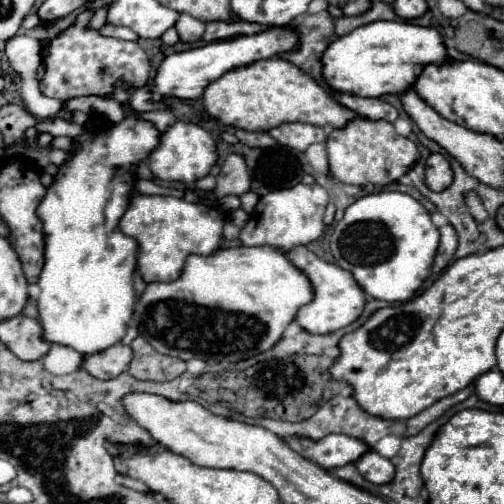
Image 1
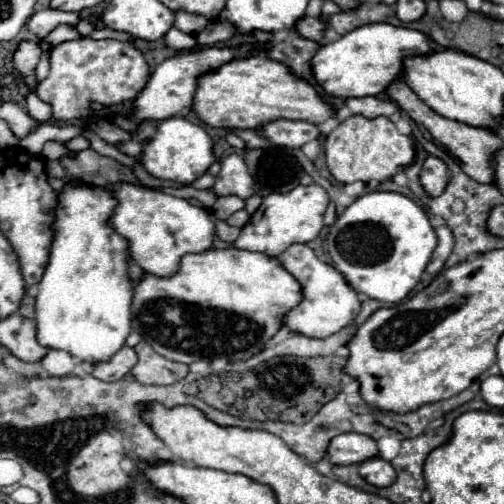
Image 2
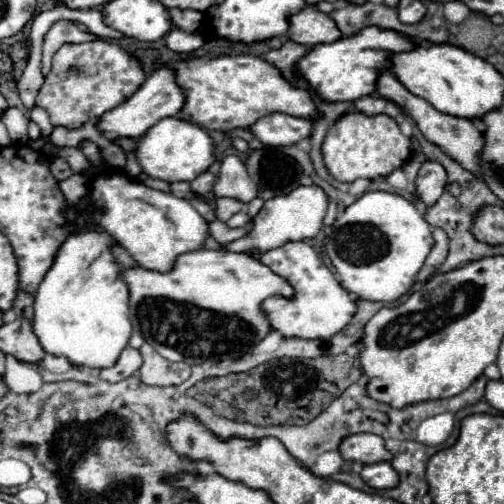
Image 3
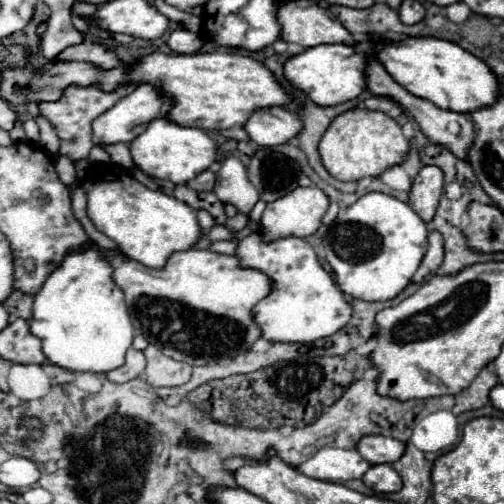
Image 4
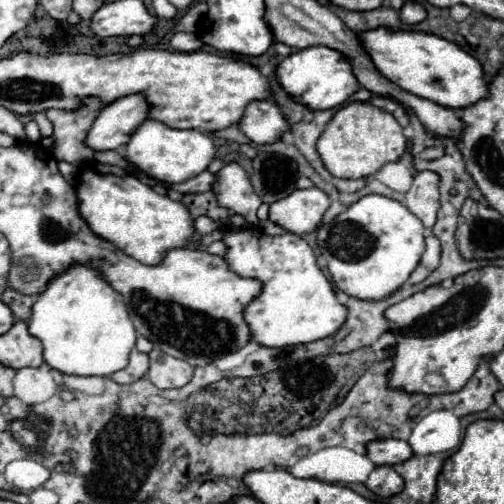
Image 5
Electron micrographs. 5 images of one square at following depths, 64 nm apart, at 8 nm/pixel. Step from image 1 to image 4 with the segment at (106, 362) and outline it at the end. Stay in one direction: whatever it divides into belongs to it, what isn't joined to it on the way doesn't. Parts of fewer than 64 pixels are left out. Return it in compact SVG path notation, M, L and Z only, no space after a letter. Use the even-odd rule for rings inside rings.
M130 348L130 350L126 352L126 362L124 362L120 368L116 368L116 370L104 374L104 376L106 376L110 382L128 382L128 380L132 380L132 378L138 378L138 376L144 372L144 368L146 368L146 358L144 358L144 354L142 354L140 350Z

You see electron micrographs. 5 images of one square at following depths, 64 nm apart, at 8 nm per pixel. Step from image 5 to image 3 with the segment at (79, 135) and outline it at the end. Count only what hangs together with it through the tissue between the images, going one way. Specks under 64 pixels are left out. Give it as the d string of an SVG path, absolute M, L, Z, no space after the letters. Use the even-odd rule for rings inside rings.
M96 40L84 44L64 44L52 58L52 70L46 76L36 104L46 108L54 126L78 128L88 120L98 120L104 112L124 104L146 80L140 62L122 46Z

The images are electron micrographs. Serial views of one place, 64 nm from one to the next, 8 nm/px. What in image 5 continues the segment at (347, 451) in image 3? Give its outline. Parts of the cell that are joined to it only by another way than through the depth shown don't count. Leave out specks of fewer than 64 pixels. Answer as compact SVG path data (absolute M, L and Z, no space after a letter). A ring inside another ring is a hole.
M396 438L372 440L372 442L368 442L368 448L366 448L366 456L376 466L382 466L382 464L394 466L394 464L408 460L412 454L414 452L412 452L410 444L404 440L396 440Z

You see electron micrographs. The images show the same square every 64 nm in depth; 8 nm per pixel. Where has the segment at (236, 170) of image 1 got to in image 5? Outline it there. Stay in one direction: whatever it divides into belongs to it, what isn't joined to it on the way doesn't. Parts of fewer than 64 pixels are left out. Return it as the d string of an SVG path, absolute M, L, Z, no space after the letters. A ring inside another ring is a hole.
M228 162L222 166L222 170L216 174L214 194L220 206L248 218L248 224L252 226L258 224L256 210L262 204L262 200L260 196L256 196L256 190L252 188L248 174L238 162Z

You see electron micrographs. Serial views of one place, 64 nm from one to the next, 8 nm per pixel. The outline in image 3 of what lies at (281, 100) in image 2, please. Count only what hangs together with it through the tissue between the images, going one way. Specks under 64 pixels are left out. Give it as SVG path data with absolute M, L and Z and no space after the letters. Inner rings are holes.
M202 56L186 58L170 66L176 70L178 86L186 90L182 114L202 128L222 132L250 128L256 120L274 112L308 120L316 120L316 116L320 116L310 90L292 86L276 66L258 56Z

